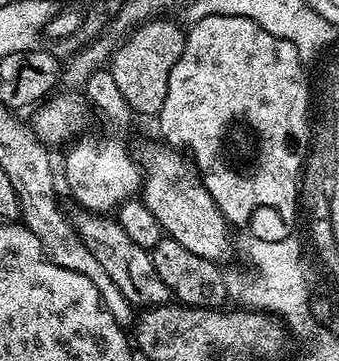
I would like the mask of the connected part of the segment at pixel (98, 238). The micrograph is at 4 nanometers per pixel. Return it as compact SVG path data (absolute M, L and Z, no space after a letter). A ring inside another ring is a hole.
M75 208L75 211L70 211L69 217L71 227L79 233L81 240L89 248L89 252L93 252L93 256L97 256L97 264L101 264L101 268L105 268L106 281L112 282L119 289L119 294L125 301L132 302L133 305L139 306L138 308L166 306L172 301L171 289L163 283L161 276L157 276L157 272L153 268L150 250L141 248L141 244L133 244L133 239L125 232L125 228L121 228L118 220L111 216L93 214L90 210L82 208Z

